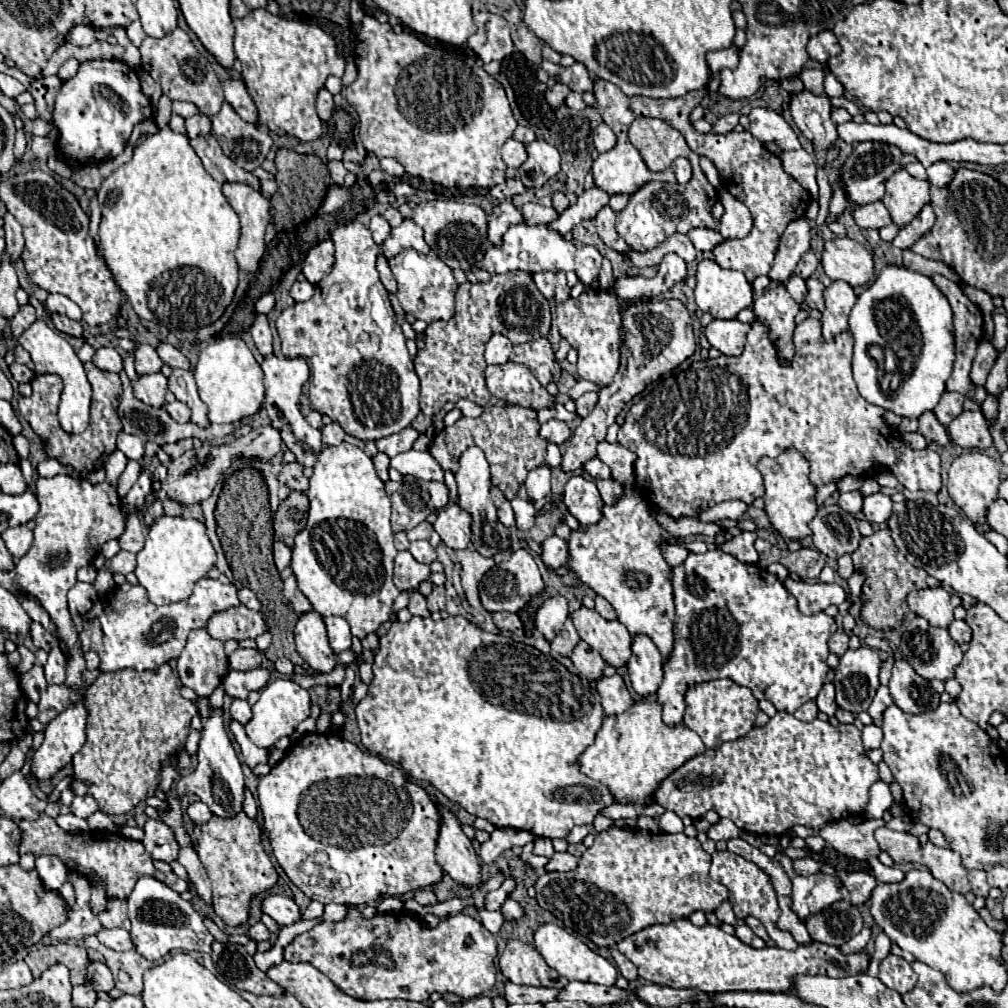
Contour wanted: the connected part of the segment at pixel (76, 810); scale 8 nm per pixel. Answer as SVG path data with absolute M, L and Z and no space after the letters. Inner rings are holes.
M84 794L84 796L76 796L74 802L70 804L70 812L76 814L78 818L88 818L92 812L98 810L98 802L90 796L90 794Z

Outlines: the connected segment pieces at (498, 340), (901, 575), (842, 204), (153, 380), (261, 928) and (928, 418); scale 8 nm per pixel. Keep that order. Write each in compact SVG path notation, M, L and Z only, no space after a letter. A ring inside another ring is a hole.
M494 334L488 344L484 358L488 364L506 364L512 354L512 342L504 334Z
M888 528L876 530L872 536L862 538L858 550L852 554L852 560L854 560L856 568L866 570L866 582L862 586L862 594L866 598L866 604L860 612L860 618L872 628L888 630L888 628L898 626L908 612L908 604L906 604L908 592L926 588L928 574L924 570L910 566L910 562L906 562L906 558L902 558L898 548L894 546L894 540L890 538Z
M836 182L832 186L832 200L830 200L830 216L828 216L828 220L836 220L836 216L840 212L844 212L846 208L848 208L848 198L846 198L840 182Z
M162 372L140 376L138 382L134 384L134 396L154 408L164 406L166 390L168 390L168 378Z
M256 922L256 924L250 928L248 936L250 936L252 940L256 940L256 942L262 942L262 940L268 940L268 938L270 938L270 932L268 932L268 928L266 928L262 922Z
M924 412L924 414L918 418L918 422L920 422L918 432L924 434L928 440L938 442L940 446L946 446L946 444L950 442L946 426L942 426L942 422L938 422L938 418L936 418L934 412Z

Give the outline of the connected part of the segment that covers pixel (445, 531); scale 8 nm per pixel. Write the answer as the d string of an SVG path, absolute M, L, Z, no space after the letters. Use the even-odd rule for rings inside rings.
M448 504L434 522L434 530L440 534L442 542L454 550L468 548L470 544L470 514L466 514L458 504Z

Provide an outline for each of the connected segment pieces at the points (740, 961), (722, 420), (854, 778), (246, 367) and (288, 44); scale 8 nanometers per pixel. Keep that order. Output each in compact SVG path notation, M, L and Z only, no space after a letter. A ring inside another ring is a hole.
M680 918L670 924L648 926L618 942L618 950L638 968L640 978L672 988L700 990L706 994L728 990L790 992L794 988L794 976L798 974L846 978L868 972L870 964L870 956L866 952L844 954L838 946L822 942L798 944L798 948L792 952L778 946L756 950L740 942L736 936L722 932L718 926L694 926L688 918Z
M810 316L796 325L792 342L796 354L792 362L784 366L778 362L778 350L772 344L768 324L756 318L750 324L746 348L738 358L708 358L692 362L688 372L682 370L682 376L670 372L652 382L640 394L638 404L632 404L626 414L626 420L618 432L618 442L636 454L634 488L652 508L678 520L682 516L698 516L700 512L726 500L742 500L752 504L756 498L764 496L764 484L756 468L758 460L768 454L778 456L792 446L810 462L810 480L816 486L838 482L848 474L868 478L880 468L894 472L898 482L912 492L940 492L940 454L930 448L910 448L900 438L898 430L892 430L884 422L884 408L874 406L860 396L852 378L850 362L854 342L850 332L840 332L834 342L826 342L820 332L820 320ZM678 378L682 378L682 384L686 384L684 390L688 392L674 396L674 382Z
M776 712L766 726L754 726L746 736L722 742L718 748L706 750L676 768L660 782L652 794L652 802L676 812L680 818L704 818L708 810L716 810L722 818L730 818L740 830L760 836L782 836L794 826L820 830L830 820L860 816L870 798L870 786L880 780L878 766L866 756L862 732L854 724L832 726L830 722L802 722L788 712Z
M238 336L220 338L208 344L198 356L194 378L196 378L200 400L208 406L210 422L226 424L226 422L238 422L242 418L248 418L260 410L266 396L262 368L252 356L248 344Z
M266 8L250 10L246 18L234 20L234 28L234 50L236 58L242 62L242 80L248 86L248 92L258 108L258 126L278 136L296 138L300 142L312 142L320 138L322 120L316 114L316 96L320 88L324 88L328 76L342 78L344 74L344 60L336 54L334 40L320 26L278 18Z

